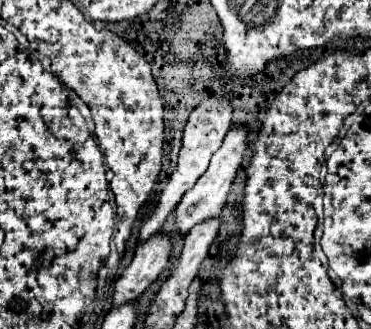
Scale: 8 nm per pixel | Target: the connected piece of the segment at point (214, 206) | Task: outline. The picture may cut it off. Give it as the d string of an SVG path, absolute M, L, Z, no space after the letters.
M245 123L231 125L231 129L227 131L227 135L223 139L223 145L217 149L217 153L213 153L207 171L197 179L197 183L183 195L181 203L177 205L175 217L177 217L177 229L181 233L189 233L189 229L193 225L201 223L201 219L209 219L209 217L221 213L221 209L227 201L231 183L233 183L233 179L243 163L243 153L247 151L247 145L249 145L249 127Z

